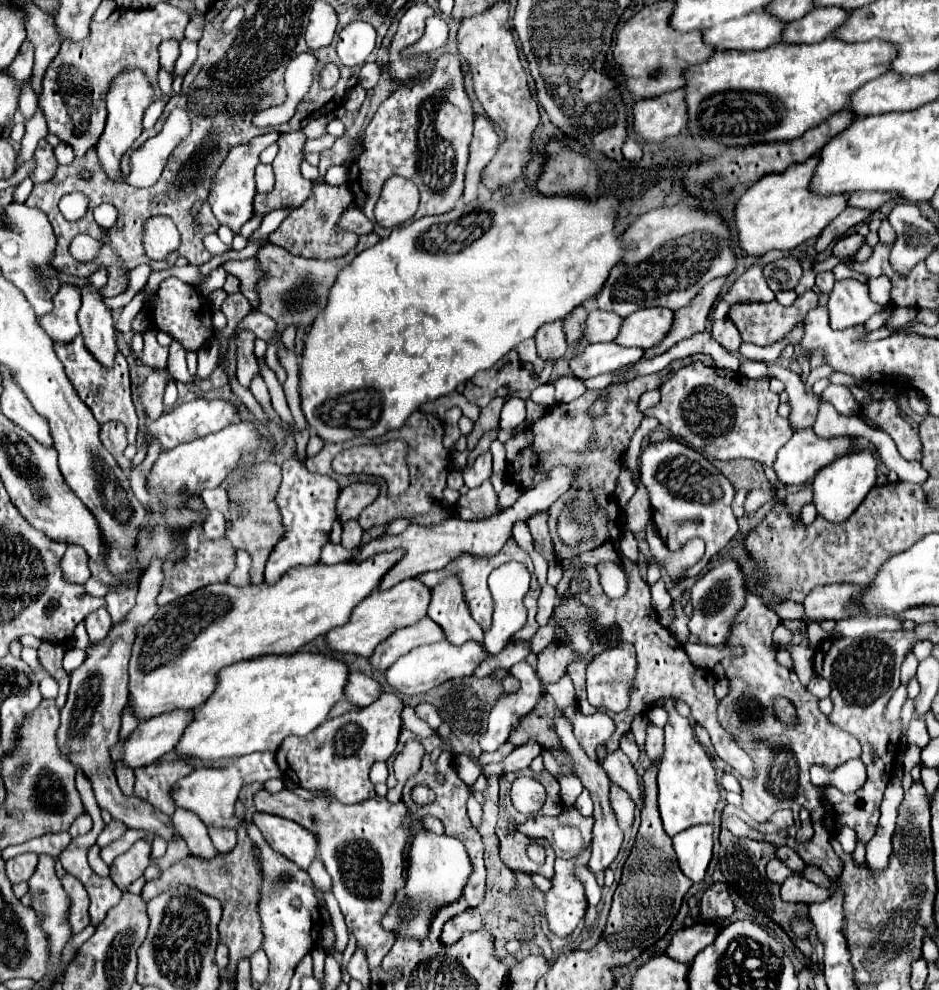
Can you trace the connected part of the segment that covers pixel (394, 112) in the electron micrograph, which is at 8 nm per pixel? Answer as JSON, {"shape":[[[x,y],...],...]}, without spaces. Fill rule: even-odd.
{"shape":[[[449,52],[441,54],[435,60],[435,68],[427,78],[401,84],[385,102],[381,102],[373,120],[365,128],[365,150],[359,160],[349,166],[349,186],[355,202],[373,222],[375,232],[381,238],[387,238],[391,234],[391,228],[379,226],[373,210],[381,196],[383,184],[391,176],[403,176],[419,188],[421,202],[415,218],[443,214],[455,206],[463,194],[465,166],[473,138],[473,116],[475,112],[465,92],[465,78],[459,56]],[[431,126],[437,134],[431,134]],[[355,168],[359,170],[357,180]]]}

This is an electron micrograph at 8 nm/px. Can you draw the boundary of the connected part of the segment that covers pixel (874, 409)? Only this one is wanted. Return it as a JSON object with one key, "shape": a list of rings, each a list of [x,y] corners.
{"shape":[[[883,398],[883,400],[873,400],[873,404],[861,406],[861,416],[865,420],[871,420],[879,430],[887,432],[897,448],[899,454],[907,460],[919,460],[921,458],[921,440],[917,430],[905,422],[899,416],[899,406],[893,398]]]}

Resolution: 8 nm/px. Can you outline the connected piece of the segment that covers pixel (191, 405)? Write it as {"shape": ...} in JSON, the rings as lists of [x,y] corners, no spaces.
{"shape":[[[195,398],[191,402],[183,402],[175,408],[171,408],[169,412],[165,412],[159,420],[151,422],[147,426],[147,436],[145,436],[145,444],[149,442],[149,434],[157,436],[161,440],[161,450],[171,450],[183,442],[191,442],[195,438],[201,438],[203,434],[221,430],[223,426],[231,424],[237,418],[237,406],[233,402],[227,400],[205,400],[205,398]]]}

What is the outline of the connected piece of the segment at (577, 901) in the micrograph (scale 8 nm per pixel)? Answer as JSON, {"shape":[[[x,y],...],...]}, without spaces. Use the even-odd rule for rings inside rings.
{"shape":[[[589,850],[571,860],[555,860],[551,888],[545,892],[545,918],[549,930],[559,938],[567,938],[585,916],[585,888],[583,882],[575,876],[575,866],[585,866],[587,862]]]}

